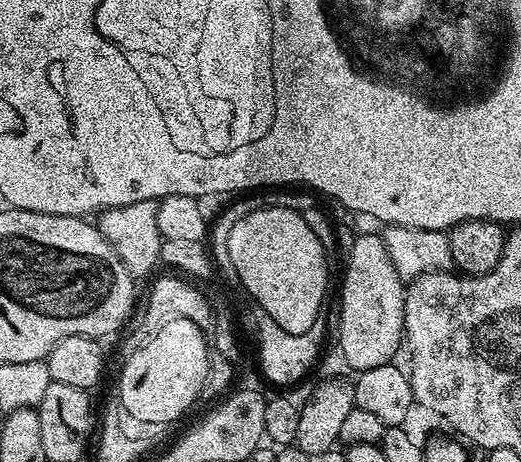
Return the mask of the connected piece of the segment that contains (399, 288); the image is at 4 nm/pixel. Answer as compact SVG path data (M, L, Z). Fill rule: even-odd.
M379 233L376 234L360 234L352 242L352 247L348 250L348 267L344 270L344 287L340 290L340 346L338 353L343 356L345 367L349 371L359 372L369 370L370 368L378 368L379 366L387 366L393 361L392 358L396 353L401 353L402 343L405 341L404 333L404 292L406 289L405 279L398 276L398 272L394 268L394 260L390 260L390 252L386 252L386 244L383 237Z

